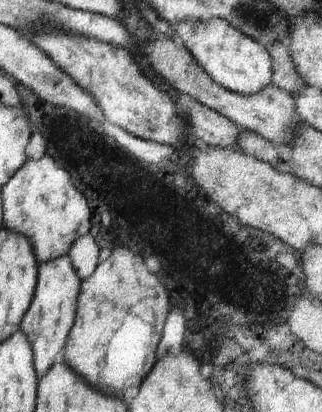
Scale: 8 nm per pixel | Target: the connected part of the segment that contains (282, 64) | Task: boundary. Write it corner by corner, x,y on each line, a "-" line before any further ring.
281,42
269,44
265,47
269,58
271,58
271,80
270,84
285,92
296,91
305,85
300,76
294,71
294,66
289,57
289,50

